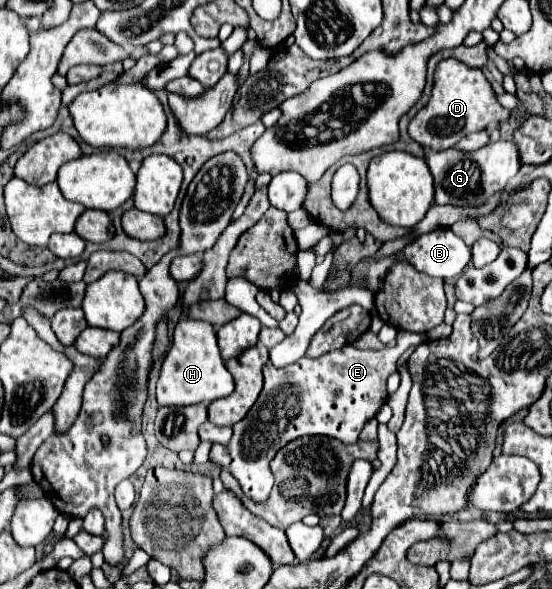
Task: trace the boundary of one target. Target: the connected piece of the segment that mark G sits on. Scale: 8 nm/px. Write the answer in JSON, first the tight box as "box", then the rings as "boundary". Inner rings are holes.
{"box":[424,141,520,207],"boundary":[[[512,141],[488,143],[478,151],[462,153],[460,149],[434,151],[426,149],[424,159],[434,177],[434,201],[436,205],[456,205],[456,207],[478,207],[486,203],[492,195],[500,193],[508,181],[520,171],[518,149]]]}

